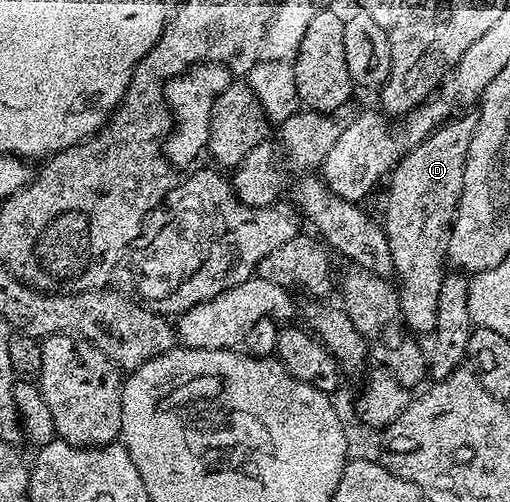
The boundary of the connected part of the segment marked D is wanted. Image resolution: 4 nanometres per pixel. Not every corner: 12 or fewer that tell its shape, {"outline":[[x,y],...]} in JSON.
{"outline":[[476,116],[436,127],[389,176],[381,226],[399,314],[435,330],[447,232]]}

